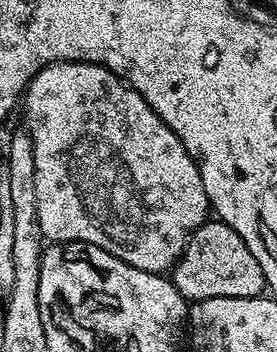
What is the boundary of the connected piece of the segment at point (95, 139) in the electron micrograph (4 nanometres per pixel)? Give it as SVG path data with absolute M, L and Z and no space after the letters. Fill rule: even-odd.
M65 60L59 64L50 64L44 70L37 72L32 78L32 82L27 86L24 93L24 108L26 104L26 120L24 120L25 127L30 129L30 136L32 137L32 150L36 154L36 214L40 217L40 230L43 237L47 241L57 242L59 244L67 244L68 242L88 242L92 246L100 246L100 250L108 250L108 254L112 254L116 258L120 258L120 262L128 262L128 266L132 266L136 270L144 270L145 272L157 272L159 274L166 274L173 269L174 264L182 256L183 250L186 248L186 241L190 238L190 233L205 224L208 217L211 215L212 209L210 200L204 194L204 182L200 178L200 170L198 164L188 154L188 150L184 150L184 146L180 142L180 138L176 138L173 130L163 122L160 117L152 110L152 106L148 106L148 102L144 102L144 98L136 89L130 87L125 80L121 80L116 74L112 74L104 66L99 64L89 64L88 62L80 62L79 60Z

